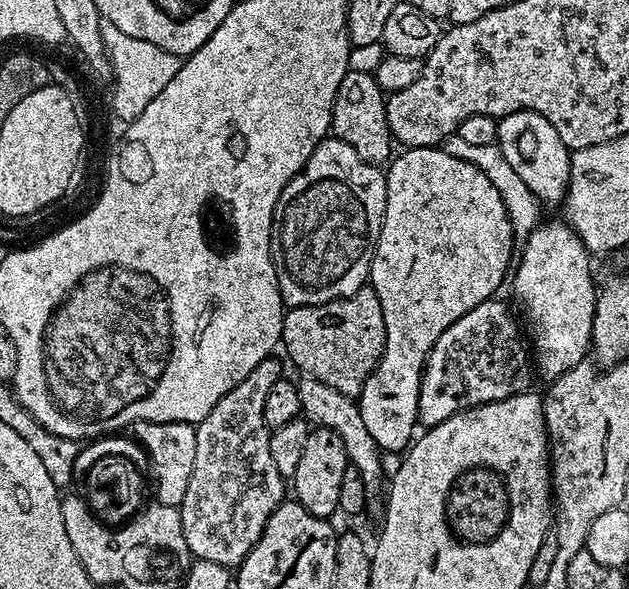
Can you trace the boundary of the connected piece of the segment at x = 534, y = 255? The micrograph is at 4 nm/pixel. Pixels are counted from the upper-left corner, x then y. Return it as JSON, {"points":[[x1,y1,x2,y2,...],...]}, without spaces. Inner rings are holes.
{"points":[[542,221,536,230,530,232,523,244,522,250,525,251,519,254,512,275,513,290,529,321,527,334,531,339,535,366,539,374,541,369,545,380,555,379,563,372,575,368,575,364,586,361,593,341,593,317,599,293,598,287,593,287,589,249,568,221,560,221]]}

